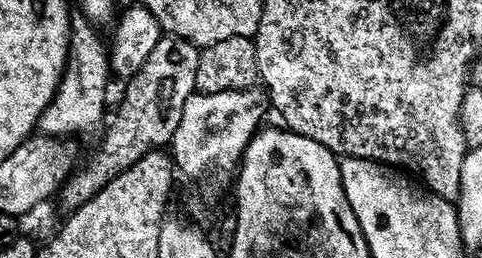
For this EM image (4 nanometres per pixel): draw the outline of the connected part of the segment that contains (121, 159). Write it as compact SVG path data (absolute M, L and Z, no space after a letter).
M167 33L161 34L158 45L154 45L154 50L150 53L150 57L146 61L146 65L142 65L142 69L138 69L138 73L134 73L134 77L130 77L124 84L124 96L120 99L120 104L116 107L116 112L107 120L106 126L103 128L104 140L100 143L100 151L96 151L88 159L85 167L77 166L71 177L61 186L58 192L58 200L64 207L68 207L69 212L77 211L82 205L86 205L86 201L90 201L90 197L94 197L94 193L98 193L111 179L120 171L124 171L130 165L134 165L148 151L154 151L163 148L165 145L171 144L175 131L178 130L178 121L182 121L182 108L186 106L186 101L196 91L196 78L198 77L198 57L200 56L200 48L195 43L186 41L177 35Z

